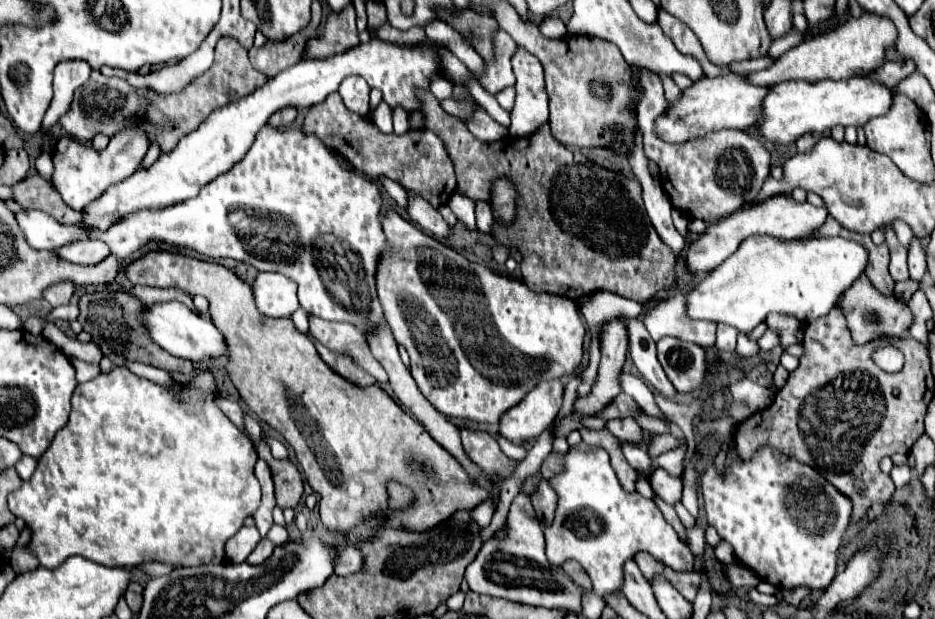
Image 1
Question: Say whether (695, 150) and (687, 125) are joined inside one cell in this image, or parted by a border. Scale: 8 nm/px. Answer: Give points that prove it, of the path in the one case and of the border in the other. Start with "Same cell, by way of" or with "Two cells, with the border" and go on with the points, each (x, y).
Two cells, with the border (664, 142), (665, 144), (672, 145), (687, 144), (688, 141), (698, 140), (700, 137), (705, 137), (709, 135), (711, 132), (718, 132)

